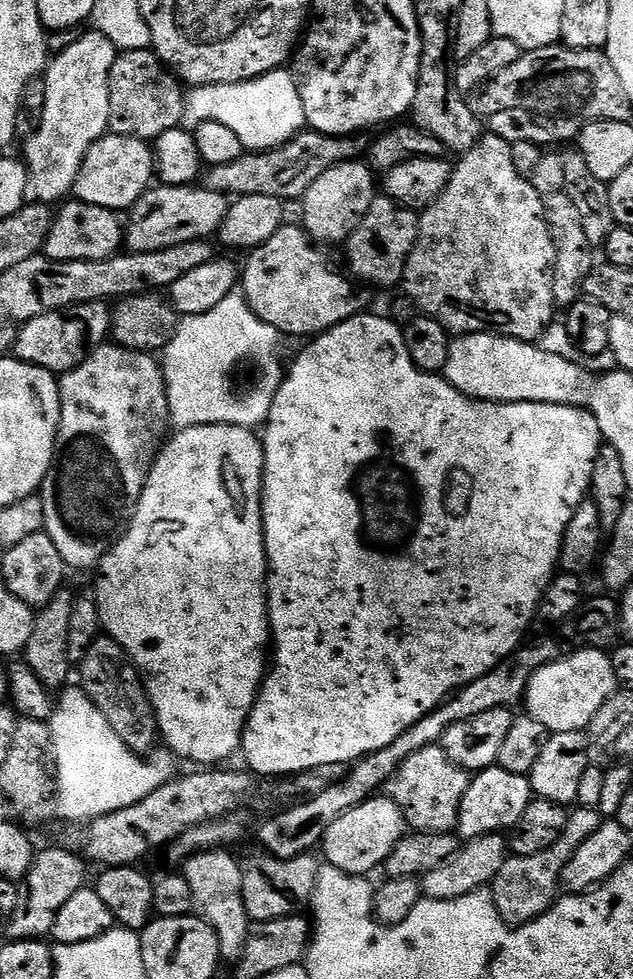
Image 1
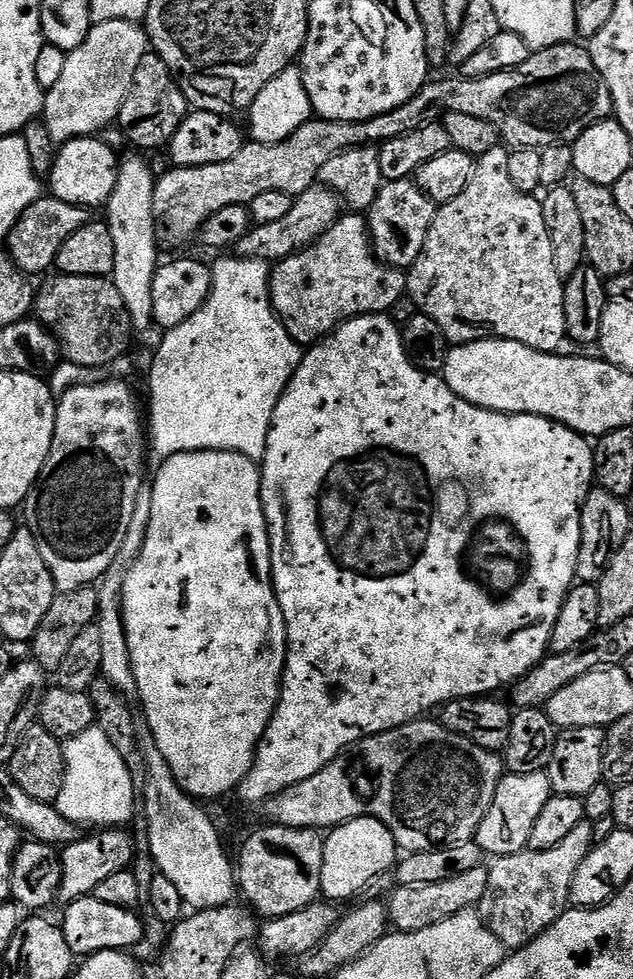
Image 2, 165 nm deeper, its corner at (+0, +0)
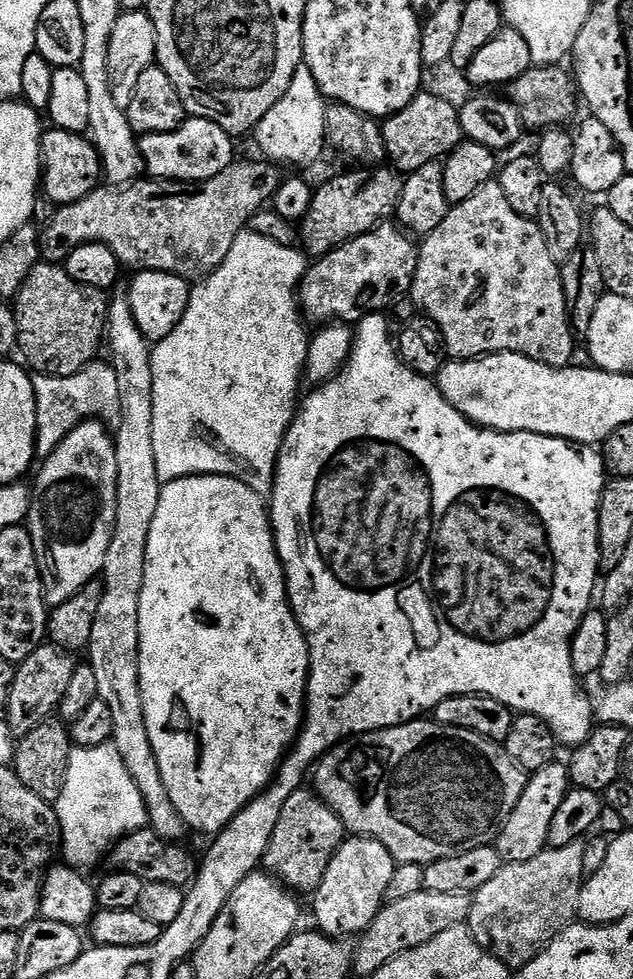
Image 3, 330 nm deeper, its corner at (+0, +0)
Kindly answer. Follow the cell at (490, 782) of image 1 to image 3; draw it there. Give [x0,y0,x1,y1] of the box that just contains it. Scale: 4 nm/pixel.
[494,762,569,864]

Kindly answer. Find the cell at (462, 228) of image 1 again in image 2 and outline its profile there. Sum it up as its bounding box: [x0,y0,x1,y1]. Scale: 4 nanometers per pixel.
[406,146,568,354]

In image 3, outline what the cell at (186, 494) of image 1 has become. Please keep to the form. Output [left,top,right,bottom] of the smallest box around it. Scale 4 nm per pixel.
[138,476,308,834]

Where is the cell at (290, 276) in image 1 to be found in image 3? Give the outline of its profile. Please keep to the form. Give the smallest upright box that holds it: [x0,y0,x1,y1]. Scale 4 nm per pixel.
[298,222,419,326]

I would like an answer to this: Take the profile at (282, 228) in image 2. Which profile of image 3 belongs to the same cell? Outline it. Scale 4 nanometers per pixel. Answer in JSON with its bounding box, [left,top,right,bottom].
[298,166,401,258]

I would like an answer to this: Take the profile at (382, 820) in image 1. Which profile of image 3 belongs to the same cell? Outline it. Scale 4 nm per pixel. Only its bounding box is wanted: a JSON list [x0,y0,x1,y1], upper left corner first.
[312,836,397,938]

